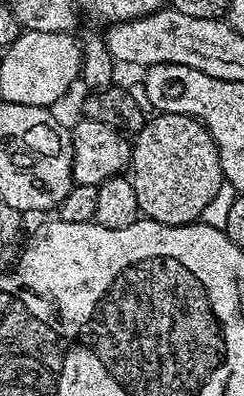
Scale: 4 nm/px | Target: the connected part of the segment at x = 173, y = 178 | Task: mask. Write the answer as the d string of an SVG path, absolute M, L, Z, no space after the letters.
M159 113L144 124L140 133L134 134L129 173L131 185L136 191L140 214L146 220L166 225L190 225L198 222L205 207L209 207L213 195L217 195L217 191L225 184L219 146L198 117L190 117L184 113Z

